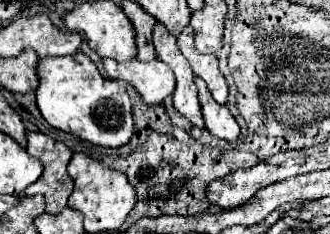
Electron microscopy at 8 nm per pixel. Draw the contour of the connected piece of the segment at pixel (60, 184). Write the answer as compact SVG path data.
M27 133L27 153L43 163L43 175L25 189L25 193L43 193L47 201L47 213L57 215L67 205L73 189L73 179L67 173L67 165L73 157L71 149L43 133Z

